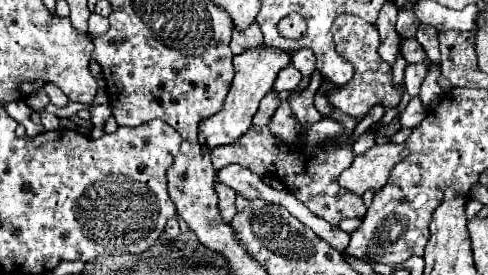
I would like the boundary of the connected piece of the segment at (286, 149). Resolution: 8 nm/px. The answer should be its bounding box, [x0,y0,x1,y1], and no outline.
[210,90,366,224]

